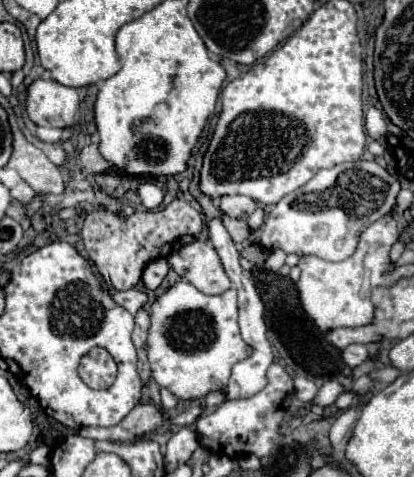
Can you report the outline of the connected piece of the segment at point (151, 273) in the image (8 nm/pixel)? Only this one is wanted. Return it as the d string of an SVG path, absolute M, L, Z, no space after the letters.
M160 258L147 265L144 269L142 282L147 290L157 289L170 269L167 259Z

